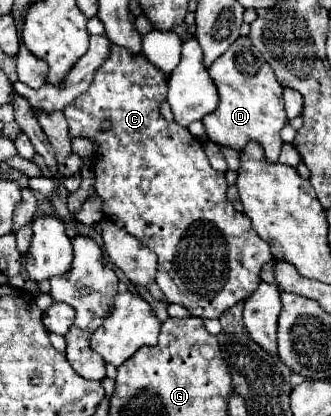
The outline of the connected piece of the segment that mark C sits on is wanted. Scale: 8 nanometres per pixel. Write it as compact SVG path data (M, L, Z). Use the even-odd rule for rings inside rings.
M112 45L110 57L96 71L88 91L78 95L64 109L64 115L70 127L70 137L88 137L94 141L96 193L104 199L104 215L158 255L156 283L166 301L186 307L192 317L220 319L228 307L234 307L238 301L246 301L248 295L252 295L252 289L260 283L262 265L270 261L272 255L268 243L252 231L248 215L236 213L228 201L226 177L210 167L202 143L192 137L188 129L178 129L176 125L170 127L160 115L158 105L166 99L166 91L166 77L144 55L134 57L124 47ZM104 121L112 123L110 131L100 131ZM190 227L192 239L184 239Z

